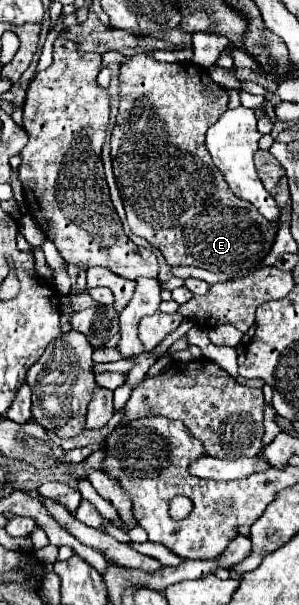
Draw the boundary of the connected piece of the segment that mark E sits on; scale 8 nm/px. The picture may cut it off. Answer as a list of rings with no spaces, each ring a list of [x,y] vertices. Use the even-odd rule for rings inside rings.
[[[137,53],[133,57],[127,57],[121,63],[121,69],[119,69],[119,99],[121,101],[119,101],[117,123],[115,123],[113,133],[111,133],[109,149],[111,149],[111,159],[113,159],[113,173],[115,173],[117,187],[119,187],[125,211],[127,211],[127,223],[129,223],[131,231],[137,237],[147,239],[155,249],[159,249],[163,253],[163,257],[165,257],[169,267],[179,267],[179,265],[181,267],[203,267],[203,269],[209,269],[213,273],[219,273],[219,271],[233,273],[233,271],[247,271],[251,267],[257,267],[267,257],[267,253],[271,251],[279,225],[267,221],[249,201],[243,201],[237,195],[233,195],[233,191],[229,189],[229,185],[223,179],[221,171],[213,165],[211,155],[209,155],[209,151],[205,147],[205,133],[207,133],[207,129],[227,111],[227,103],[229,103],[227,89],[217,85],[209,77],[207,69],[201,69],[201,67],[197,67],[193,63],[161,63],[161,61],[153,59],[147,53]]]

